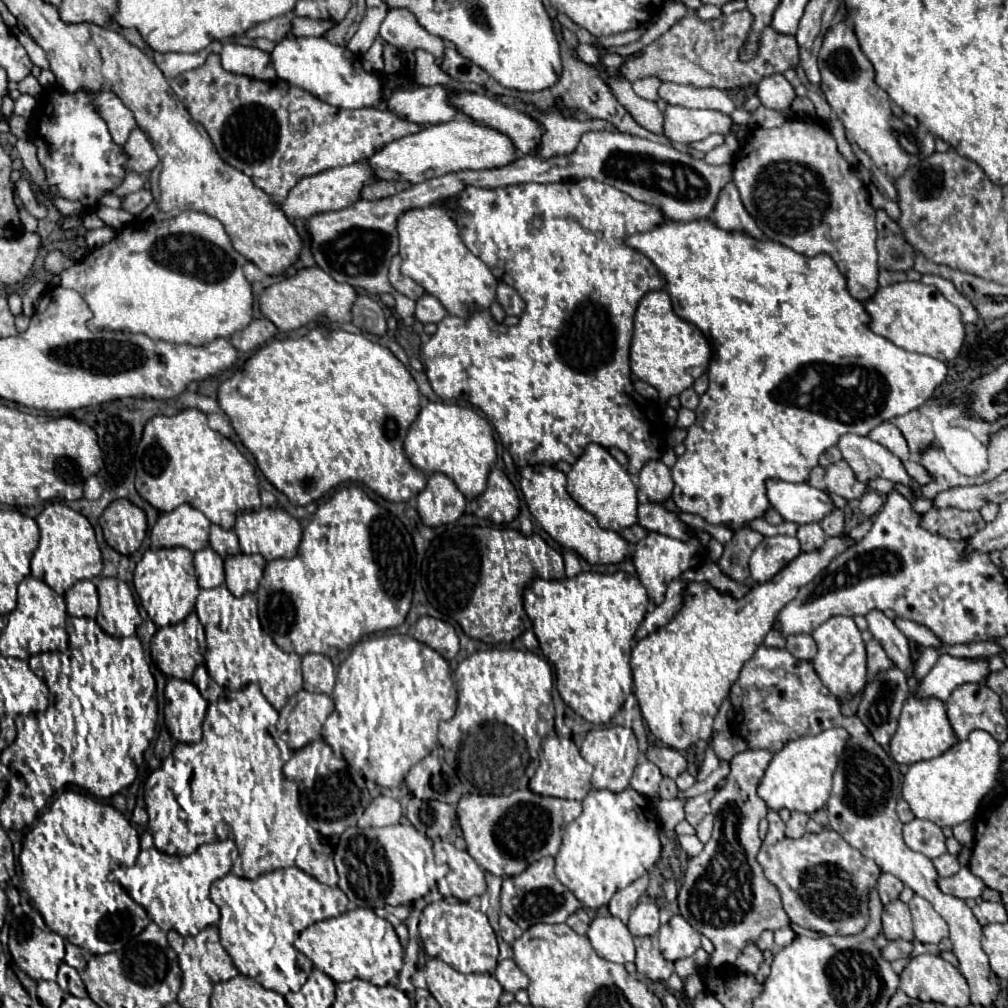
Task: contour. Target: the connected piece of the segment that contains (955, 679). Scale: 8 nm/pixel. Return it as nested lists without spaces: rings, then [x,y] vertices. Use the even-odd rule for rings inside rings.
[[[948,654],[940,656],[930,674],[922,680],[916,696],[934,696],[942,702],[948,700],[952,690],[966,682],[982,682],[988,676],[988,660],[984,658],[952,658]]]

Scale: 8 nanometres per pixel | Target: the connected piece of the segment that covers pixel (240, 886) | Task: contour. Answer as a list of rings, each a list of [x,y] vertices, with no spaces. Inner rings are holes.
[[[300,868],[274,870],[258,880],[240,878],[230,872],[212,884],[210,898],[222,914],[218,922],[220,942],[238,972],[278,994],[298,992],[312,972],[312,960],[294,948],[296,936],[314,922],[340,916],[348,910],[348,898],[338,886],[326,886]]]

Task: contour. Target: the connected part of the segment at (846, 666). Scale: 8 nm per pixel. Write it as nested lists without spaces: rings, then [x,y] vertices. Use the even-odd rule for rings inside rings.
[[[834,616],[816,628],[812,638],[818,646],[818,654],[812,664],[824,686],[838,698],[840,704],[842,698],[858,696],[866,686],[866,648],[854,620],[848,616]]]

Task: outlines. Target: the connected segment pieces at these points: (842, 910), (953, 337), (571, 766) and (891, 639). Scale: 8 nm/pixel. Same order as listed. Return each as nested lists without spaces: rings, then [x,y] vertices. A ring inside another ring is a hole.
[[[824,828],[820,834],[804,834],[798,840],[784,838],[776,842],[774,846],[762,844],[758,852],[758,862],[764,868],[766,878],[778,886],[782,904],[790,920],[802,928],[816,930],[826,936],[848,936],[848,934],[860,934],[868,924],[868,890],[876,886],[880,878],[880,868],[874,860],[866,858],[862,852],[852,848],[838,832]]]
[[[898,282],[878,288],[878,292],[864,302],[864,308],[872,318],[870,328],[876,334],[888,338],[904,350],[928,354],[942,362],[954,360],[966,338],[960,310],[950,304],[936,286],[926,286],[922,282]]]
[[[548,736],[542,740],[542,756],[540,766],[530,778],[530,790],[542,796],[554,796],[554,798],[568,798],[568,800],[584,800],[586,794],[592,790],[590,776],[594,768],[580,756],[578,746],[570,738],[558,738]]]
[[[872,610],[870,614],[866,614],[866,620],[868,620],[868,630],[872,632],[874,640],[884,648],[886,656],[900,670],[906,670],[906,674],[910,674],[910,670],[914,670],[914,658],[908,638],[880,610]]]

